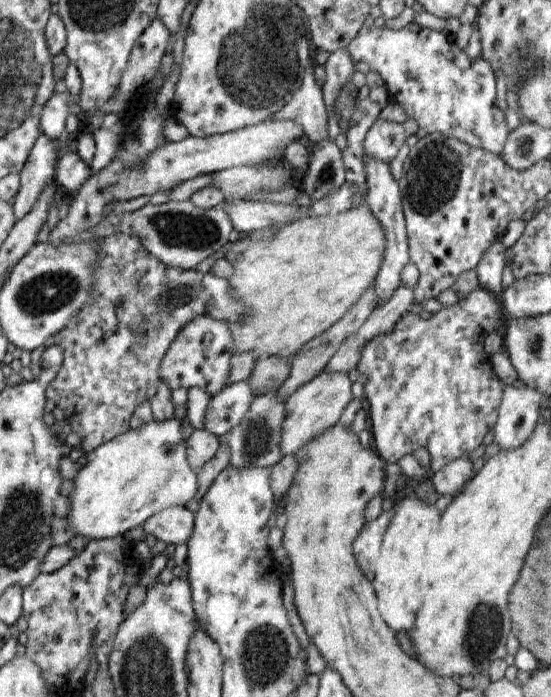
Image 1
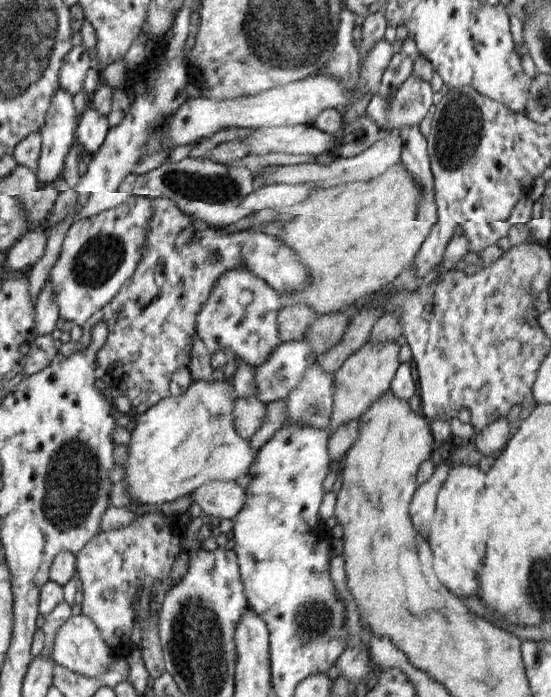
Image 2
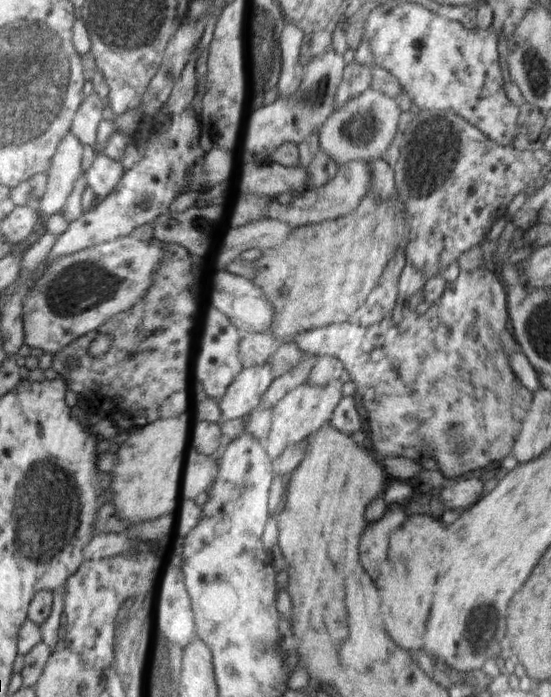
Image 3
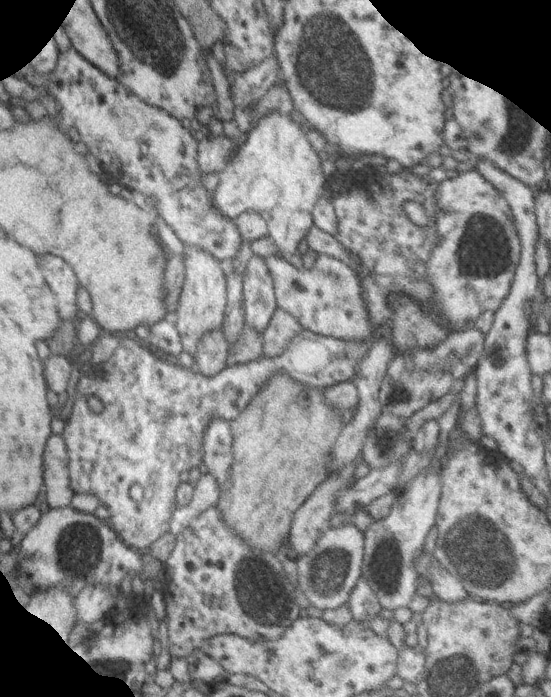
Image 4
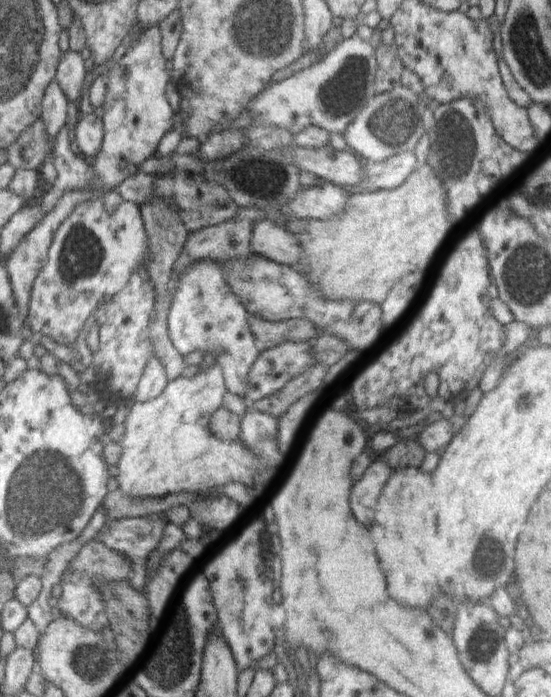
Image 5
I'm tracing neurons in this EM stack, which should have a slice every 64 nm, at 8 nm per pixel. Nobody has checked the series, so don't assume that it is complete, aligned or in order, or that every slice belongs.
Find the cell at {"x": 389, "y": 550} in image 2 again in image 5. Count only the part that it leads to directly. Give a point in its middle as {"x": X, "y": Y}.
{"x": 331, "y": 589}

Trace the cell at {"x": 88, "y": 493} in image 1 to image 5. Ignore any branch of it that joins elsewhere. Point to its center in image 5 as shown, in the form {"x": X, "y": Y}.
{"x": 168, "y": 447}

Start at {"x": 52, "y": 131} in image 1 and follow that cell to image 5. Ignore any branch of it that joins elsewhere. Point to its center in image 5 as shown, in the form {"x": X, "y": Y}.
{"x": 72, "y": 73}

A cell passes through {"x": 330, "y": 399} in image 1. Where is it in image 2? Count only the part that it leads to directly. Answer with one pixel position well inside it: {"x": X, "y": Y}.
{"x": 368, "y": 375}

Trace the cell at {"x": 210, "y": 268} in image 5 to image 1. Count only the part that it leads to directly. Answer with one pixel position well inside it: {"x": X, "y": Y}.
{"x": 200, "y": 356}

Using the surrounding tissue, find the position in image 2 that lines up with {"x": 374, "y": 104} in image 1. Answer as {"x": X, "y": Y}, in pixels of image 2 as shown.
{"x": 402, "y": 65}

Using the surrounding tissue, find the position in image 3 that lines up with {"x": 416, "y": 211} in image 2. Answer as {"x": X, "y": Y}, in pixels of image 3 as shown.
{"x": 382, "y": 250}

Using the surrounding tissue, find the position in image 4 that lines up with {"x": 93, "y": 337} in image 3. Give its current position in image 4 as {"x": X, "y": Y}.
{"x": 433, "y": 215}

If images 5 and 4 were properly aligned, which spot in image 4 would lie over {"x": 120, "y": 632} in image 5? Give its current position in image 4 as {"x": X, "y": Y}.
{"x": 198, "y": 3}

